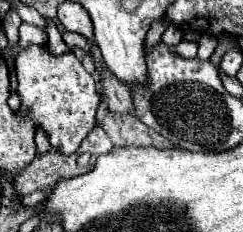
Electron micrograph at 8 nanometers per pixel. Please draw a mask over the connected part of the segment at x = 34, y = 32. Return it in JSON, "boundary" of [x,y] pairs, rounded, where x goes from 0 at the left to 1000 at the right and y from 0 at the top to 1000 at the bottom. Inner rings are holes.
{"boundary":[[[91,103],[91,121],[82,121],[74,224],[82,224],[107,190],[165,190],[165,198],[189,198],[189,190],[198,190],[198,147],[189,147],[189,129],[165,121],[165,112],[140,112],[140,103]]]}

